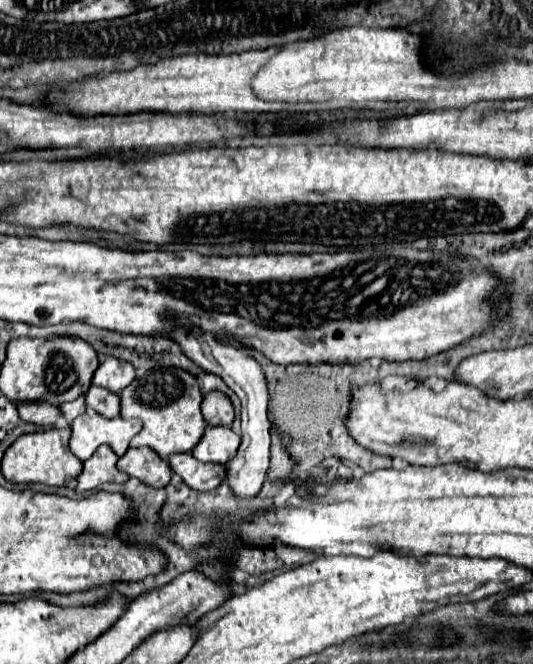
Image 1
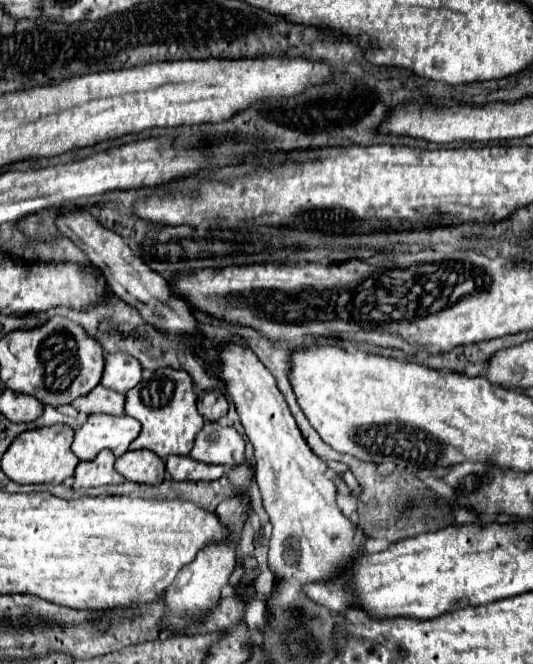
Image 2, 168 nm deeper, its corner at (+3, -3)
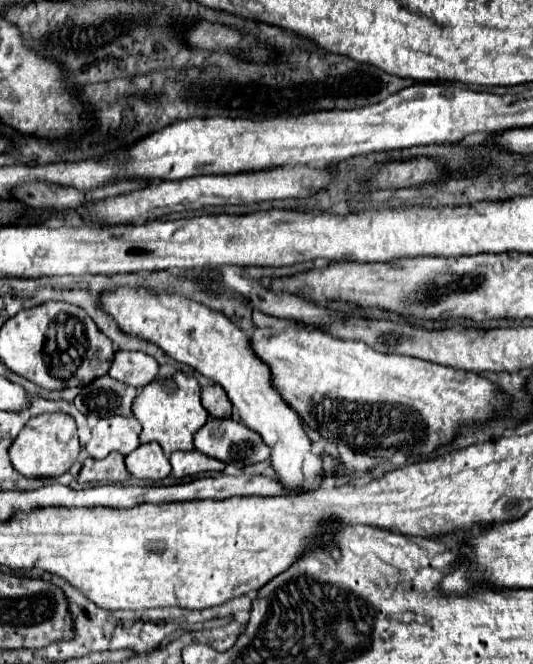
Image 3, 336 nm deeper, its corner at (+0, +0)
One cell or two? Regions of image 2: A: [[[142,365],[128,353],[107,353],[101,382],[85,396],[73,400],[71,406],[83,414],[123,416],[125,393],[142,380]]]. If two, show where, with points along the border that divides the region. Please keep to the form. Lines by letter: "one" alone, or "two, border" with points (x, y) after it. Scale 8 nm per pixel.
A: two, border (99, 383), (112, 389), (124, 394)

